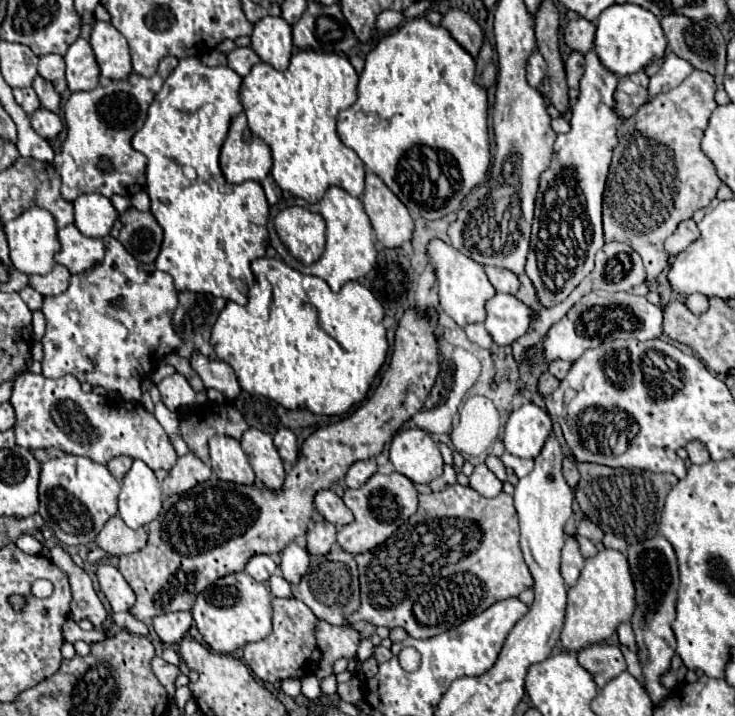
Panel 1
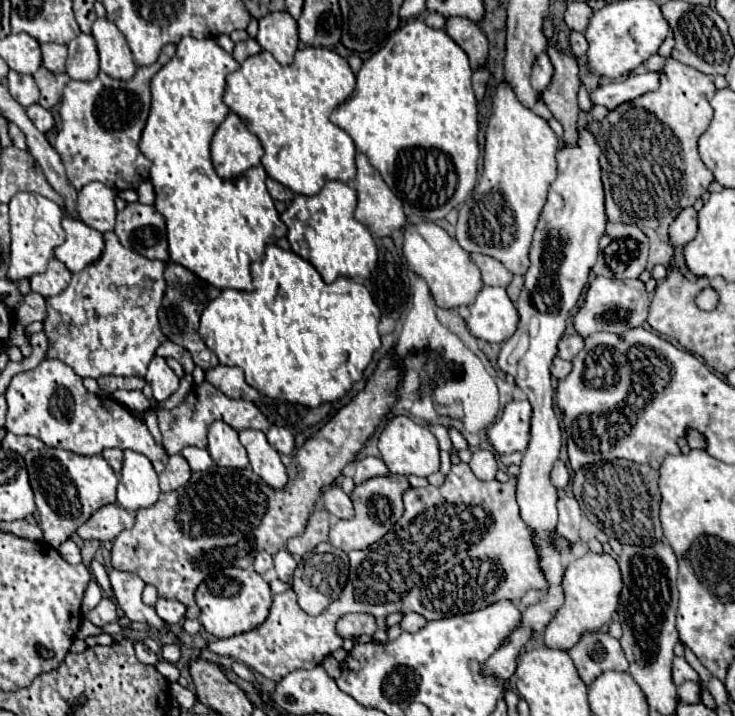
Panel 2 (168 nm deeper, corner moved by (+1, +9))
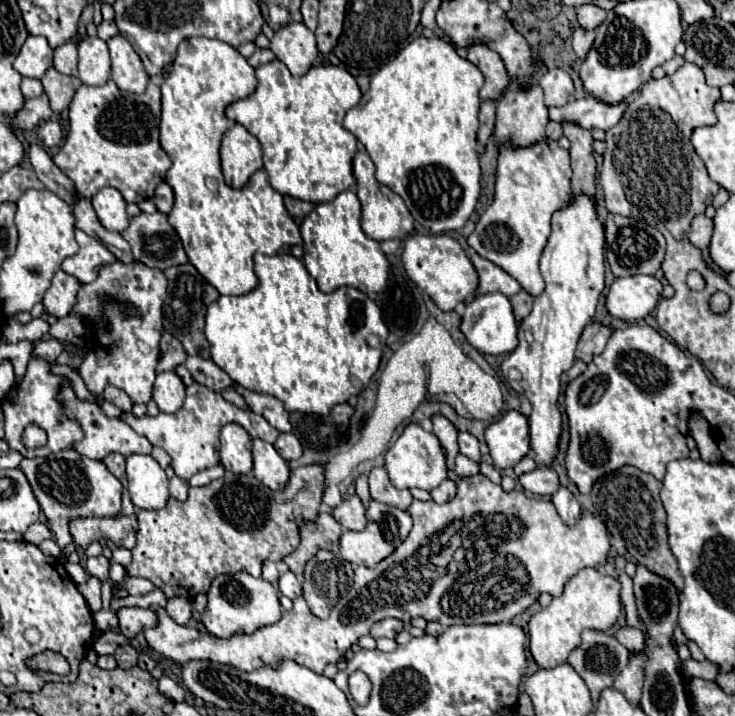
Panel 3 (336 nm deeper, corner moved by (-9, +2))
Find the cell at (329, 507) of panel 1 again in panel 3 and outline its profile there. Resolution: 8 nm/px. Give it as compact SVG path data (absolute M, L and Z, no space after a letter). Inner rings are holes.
M350 495L344 499L336 509L334 509L334 519L344 527L352 531L362 531L366 527L366 517L364 517L364 505L358 495Z

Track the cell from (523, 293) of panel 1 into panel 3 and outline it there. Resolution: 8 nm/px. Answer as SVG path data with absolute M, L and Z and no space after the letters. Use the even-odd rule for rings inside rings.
M518 291L516 295L510 297L512 301L512 307L514 307L514 315L518 321L522 321L528 313L530 313L530 307L532 307L532 295L528 291Z

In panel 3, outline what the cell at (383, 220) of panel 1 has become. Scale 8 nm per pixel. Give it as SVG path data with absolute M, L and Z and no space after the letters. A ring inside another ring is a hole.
M360 145L354 161L352 161L352 167L354 167L354 177L356 177L356 185L358 185L358 199L360 203L364 205L364 211L362 211L362 219L364 219L364 225L362 225L362 231L372 237L374 241L388 241L388 239L406 239L412 229L414 229L414 219L410 215L410 211L406 209L404 201L400 195L396 195L394 191L390 191L390 187L382 185L376 181L374 177L374 163L372 159L368 157L368 153L364 151L364 147Z

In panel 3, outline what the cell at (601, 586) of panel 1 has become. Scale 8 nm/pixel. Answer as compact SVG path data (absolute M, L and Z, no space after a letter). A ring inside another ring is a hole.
M586 567L566 583L564 593L560 597L552 599L546 609L542 609L530 619L530 653L534 661L544 669L562 665L566 663L568 655L580 647L580 633L584 629L608 631L616 625L620 613L620 581L600 573L598 569Z

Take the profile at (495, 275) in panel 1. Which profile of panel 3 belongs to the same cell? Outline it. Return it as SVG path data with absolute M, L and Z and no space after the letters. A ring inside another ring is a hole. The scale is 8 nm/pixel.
M472 253L470 261L474 263L474 267L478 271L478 277L480 277L478 293L496 293L496 291L500 291L506 297L510 297L510 295L514 295L522 289L520 283L512 275L506 275L506 271L502 271L498 265L490 263L488 259L480 257L478 253Z

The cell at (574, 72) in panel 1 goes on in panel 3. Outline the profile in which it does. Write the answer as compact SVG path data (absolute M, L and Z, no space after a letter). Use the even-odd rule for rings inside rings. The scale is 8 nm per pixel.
M578 27L576 31L574 31L574 35L572 35L572 47L574 47L574 51L576 51L576 55L578 55L578 59L582 61L582 59L586 59L586 55L588 55L588 51L590 51L590 47L592 47L592 43L594 43L594 31L586 31L586 29L582 29L582 27Z

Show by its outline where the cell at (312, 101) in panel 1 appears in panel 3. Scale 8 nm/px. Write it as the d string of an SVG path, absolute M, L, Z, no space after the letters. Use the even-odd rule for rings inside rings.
M278 59L260 65L256 69L256 79L256 91L244 99L238 99L236 103L230 103L226 107L226 117L244 125L260 141L262 153L266 151L264 169L270 175L272 187L280 195L292 195L310 203L326 203L338 193L352 189L356 185L352 159L358 151L358 139L342 127L342 119L346 111L356 107L360 101L362 93L358 89L356 79L344 67L336 65L314 65L306 75L292 77L286 65Z

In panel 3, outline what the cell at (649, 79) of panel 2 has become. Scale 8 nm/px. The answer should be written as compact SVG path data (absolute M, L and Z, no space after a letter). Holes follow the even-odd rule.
M588 95L582 99L570 99L564 107L550 107L550 119L558 123L566 119L584 129L600 127L606 131L622 119L622 113L626 111L626 107L628 107L628 101L610 105L610 103L598 103L598 99Z

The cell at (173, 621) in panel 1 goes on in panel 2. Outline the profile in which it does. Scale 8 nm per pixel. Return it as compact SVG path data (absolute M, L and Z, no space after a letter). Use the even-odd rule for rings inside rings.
M158 598L154 608L156 608L158 616L162 620L166 620L168 624L178 624L186 614L186 606L184 604L180 604L176 600L166 600L166 598Z

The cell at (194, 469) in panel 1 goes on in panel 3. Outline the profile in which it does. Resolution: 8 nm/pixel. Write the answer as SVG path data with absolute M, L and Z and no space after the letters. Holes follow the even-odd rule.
M174 477L174 479L170 479L170 495L172 495L174 499L178 499L178 501L186 501L186 497L188 497L188 489L190 489L190 485L188 485L186 479L182 479L182 477Z

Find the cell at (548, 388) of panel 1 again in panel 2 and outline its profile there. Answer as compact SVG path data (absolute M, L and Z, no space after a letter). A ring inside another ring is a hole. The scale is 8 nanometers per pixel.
M556 356L556 360L552 362L552 374L554 374L558 380L562 380L562 378L566 378L566 376L570 374L570 370L572 370L572 362L562 360L562 358Z

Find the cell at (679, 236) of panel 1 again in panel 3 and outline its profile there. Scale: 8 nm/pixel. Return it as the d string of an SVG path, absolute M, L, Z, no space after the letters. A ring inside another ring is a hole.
M702 213L696 215L692 219L690 231L688 231L688 241L692 245L696 245L698 249L706 249L708 243L710 243L710 237L712 237L712 219L708 219Z

